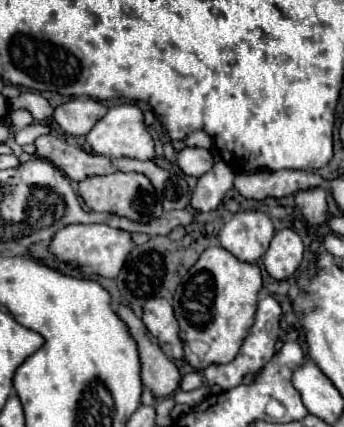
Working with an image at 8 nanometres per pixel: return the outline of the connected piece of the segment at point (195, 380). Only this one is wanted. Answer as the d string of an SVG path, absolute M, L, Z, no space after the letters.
M192 372L192 374L186 374L182 376L182 382L180 382L180 388L182 390L196 390L204 384L204 376L198 374L198 372Z

